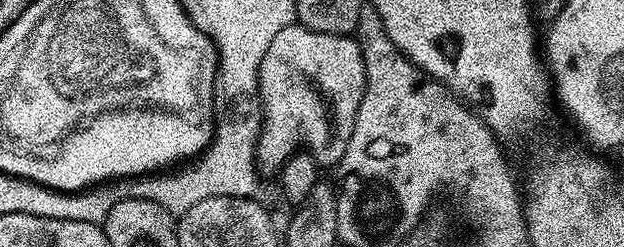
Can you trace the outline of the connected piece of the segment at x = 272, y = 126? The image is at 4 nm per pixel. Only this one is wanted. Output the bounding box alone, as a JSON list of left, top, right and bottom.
[257,22,365,174]

